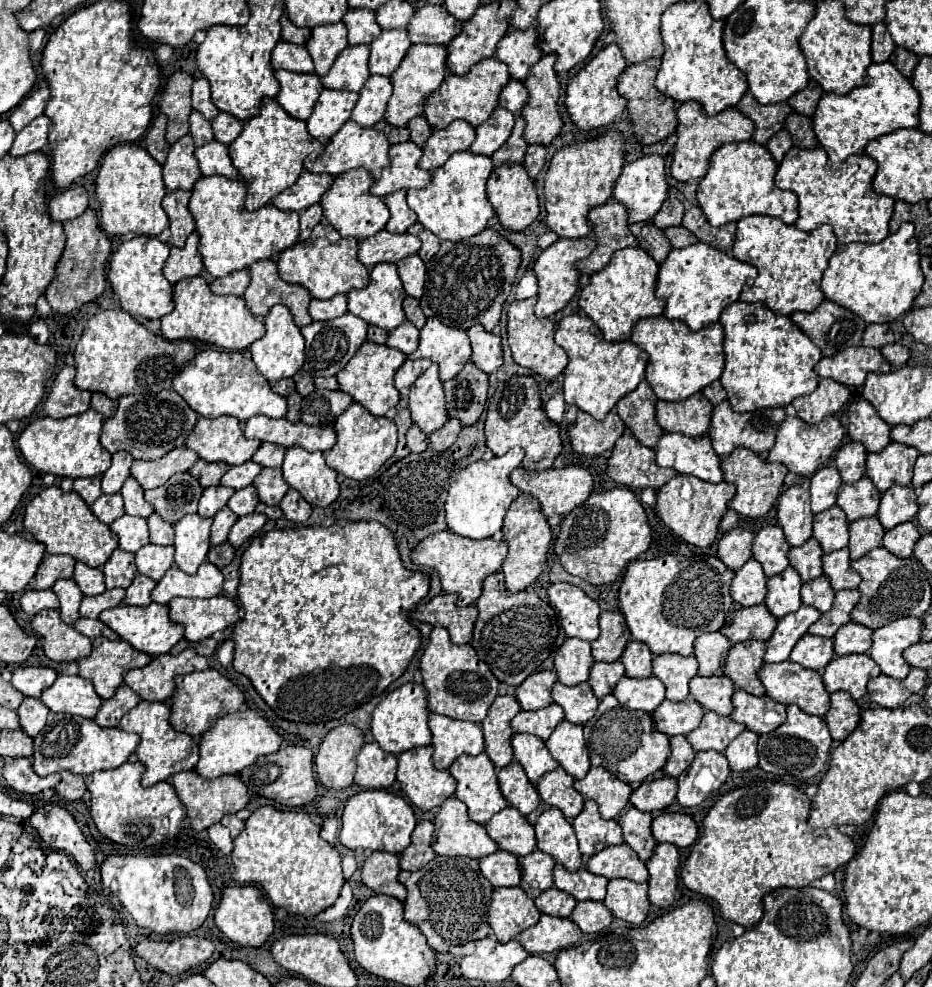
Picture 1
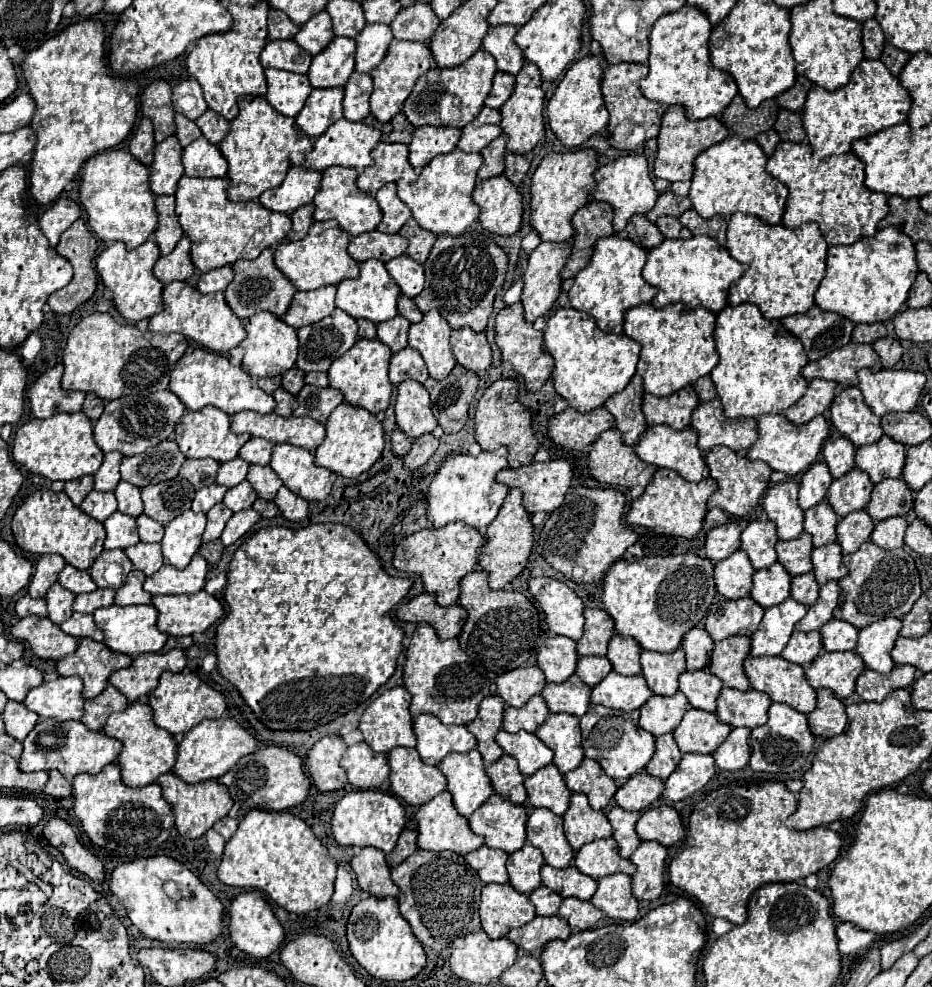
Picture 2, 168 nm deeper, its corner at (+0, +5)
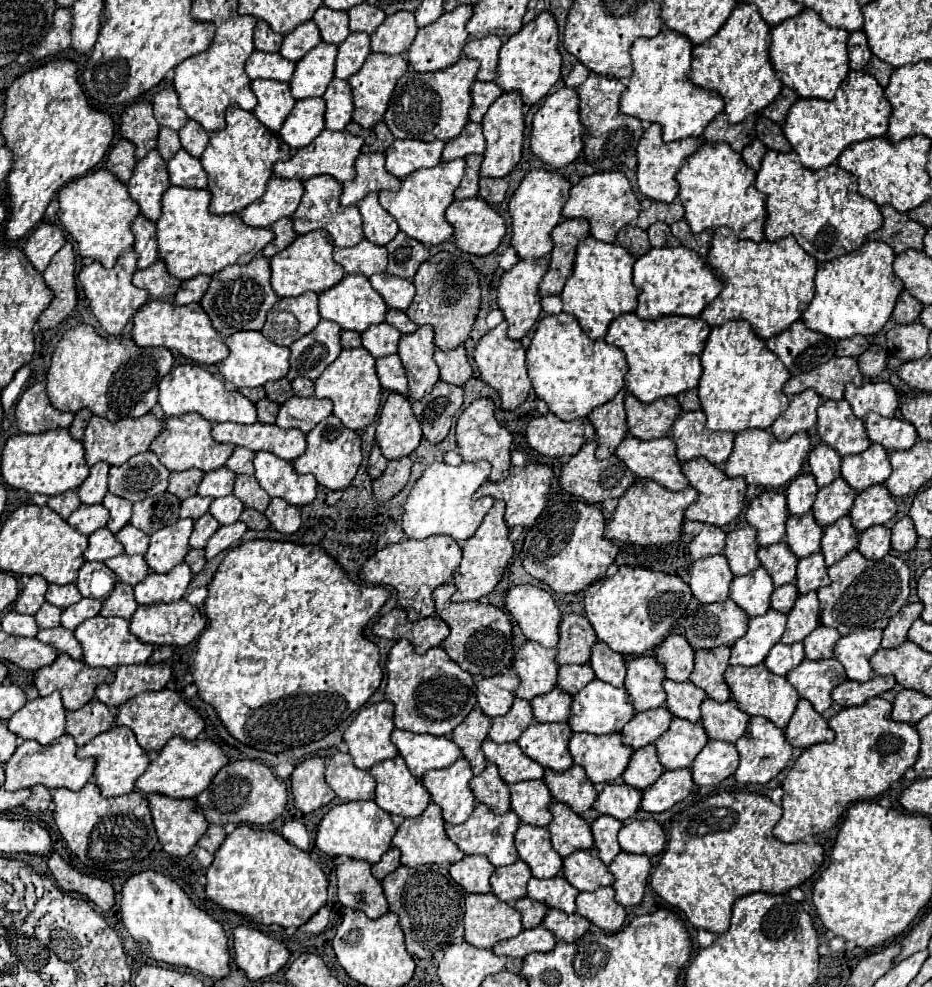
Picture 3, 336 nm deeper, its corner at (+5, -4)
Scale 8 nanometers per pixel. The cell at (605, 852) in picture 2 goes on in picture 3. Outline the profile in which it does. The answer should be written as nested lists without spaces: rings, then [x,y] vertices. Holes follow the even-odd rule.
[[[597,848],[579,850],[563,858],[563,876],[579,892],[593,892],[613,884],[613,874],[601,862]]]

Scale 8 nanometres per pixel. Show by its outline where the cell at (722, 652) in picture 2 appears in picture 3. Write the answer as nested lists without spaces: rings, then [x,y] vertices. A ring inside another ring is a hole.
[[[725,646],[695,652],[695,668],[689,682],[705,690],[705,694],[715,702],[729,700],[729,688],[723,680],[723,670],[729,666],[729,654],[731,650]]]

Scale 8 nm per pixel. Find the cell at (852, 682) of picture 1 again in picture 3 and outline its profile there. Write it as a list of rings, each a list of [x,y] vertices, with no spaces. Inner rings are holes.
[[[803,660],[785,676],[789,684],[799,692],[799,698],[807,698],[813,708],[821,714],[831,706],[831,692],[835,686],[845,682],[845,670],[835,660]]]

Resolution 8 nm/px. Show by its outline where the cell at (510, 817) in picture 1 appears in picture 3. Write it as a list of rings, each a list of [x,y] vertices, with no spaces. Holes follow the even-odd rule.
[[[477,804],[475,810],[471,812],[471,816],[463,822],[463,824],[457,824],[457,826],[445,826],[445,834],[459,846],[459,850],[463,850],[465,854],[481,854],[481,856],[487,856],[489,862],[495,866],[495,868],[501,868],[501,866],[509,866],[517,860],[517,850],[515,850],[515,844],[513,844],[513,836],[519,828],[519,818],[517,814],[513,814],[511,810],[497,816],[493,812],[489,812],[489,808],[485,804]]]

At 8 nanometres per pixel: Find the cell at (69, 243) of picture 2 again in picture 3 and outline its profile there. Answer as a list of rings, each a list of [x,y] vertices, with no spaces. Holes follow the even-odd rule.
[[[65,244],[49,262],[47,270],[43,272],[45,284],[53,292],[53,302],[47,310],[39,316],[39,326],[43,330],[55,328],[77,304],[77,290],[75,290],[75,250],[73,244]]]

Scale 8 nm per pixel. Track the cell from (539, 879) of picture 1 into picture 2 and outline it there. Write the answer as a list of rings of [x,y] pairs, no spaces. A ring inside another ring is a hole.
[[[526,843],[522,849],[508,857],[508,873],[510,883],[516,891],[532,893],[536,887],[542,885],[540,881],[540,867],[544,865],[544,855],[538,847]]]

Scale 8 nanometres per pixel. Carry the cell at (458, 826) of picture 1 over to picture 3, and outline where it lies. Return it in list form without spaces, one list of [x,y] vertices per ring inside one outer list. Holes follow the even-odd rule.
[[[429,804],[425,812],[417,818],[407,818],[403,824],[397,828],[393,842],[395,848],[401,850],[401,864],[409,868],[417,868],[421,864],[441,864],[441,866],[451,866],[453,862],[459,862],[465,854],[445,836],[445,822],[441,818],[441,808],[437,804]]]

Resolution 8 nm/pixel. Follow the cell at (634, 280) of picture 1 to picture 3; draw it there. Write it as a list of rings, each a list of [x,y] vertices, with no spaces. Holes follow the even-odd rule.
[[[591,236],[577,244],[573,274],[565,282],[561,300],[563,300],[563,312],[573,314],[591,340],[605,338],[607,326],[611,324],[613,318],[627,312],[635,312],[637,290],[631,282],[633,264],[635,258],[629,256],[627,250],[621,246],[599,242]]]

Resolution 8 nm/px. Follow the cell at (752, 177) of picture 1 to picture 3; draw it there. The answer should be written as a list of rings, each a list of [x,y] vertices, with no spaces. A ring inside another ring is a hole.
[[[705,142],[687,158],[675,178],[679,182],[679,198],[685,206],[685,220],[693,234],[707,228],[729,226],[741,240],[761,242],[765,238],[765,194],[755,190],[755,172],[745,166],[741,154],[733,152],[731,146],[725,142]]]

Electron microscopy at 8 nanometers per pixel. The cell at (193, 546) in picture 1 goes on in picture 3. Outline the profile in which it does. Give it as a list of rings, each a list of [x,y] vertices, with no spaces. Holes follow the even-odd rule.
[[[177,520],[153,532],[149,540],[149,550],[145,552],[145,562],[153,572],[167,572],[181,564],[189,552],[189,536],[193,530],[193,520]]]

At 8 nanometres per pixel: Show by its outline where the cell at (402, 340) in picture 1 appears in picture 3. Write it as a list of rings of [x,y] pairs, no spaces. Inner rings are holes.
[[[387,322],[369,326],[361,340],[363,340],[363,348],[373,356],[373,358],[383,358],[389,354],[397,352],[397,342],[399,342],[399,330],[389,326]]]

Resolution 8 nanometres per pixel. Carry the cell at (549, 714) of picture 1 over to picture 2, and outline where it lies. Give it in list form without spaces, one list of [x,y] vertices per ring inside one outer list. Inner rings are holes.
[[[538,695],[538,697],[532,697],[524,707],[516,709],[516,707],[506,707],[504,711],[504,729],[508,733],[516,733],[520,729],[524,731],[536,731],[542,721],[546,721],[550,715],[548,711],[548,705],[546,701]]]

